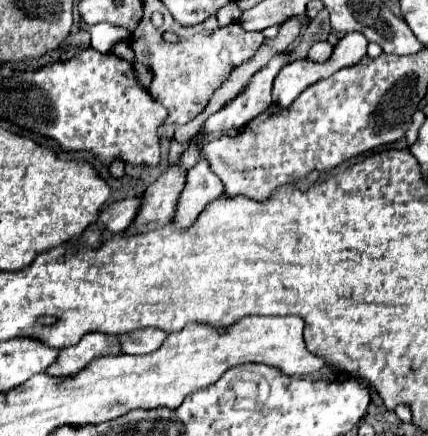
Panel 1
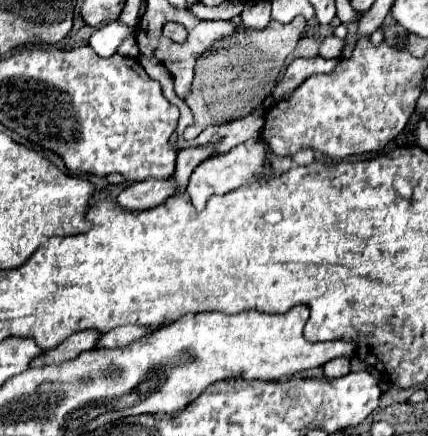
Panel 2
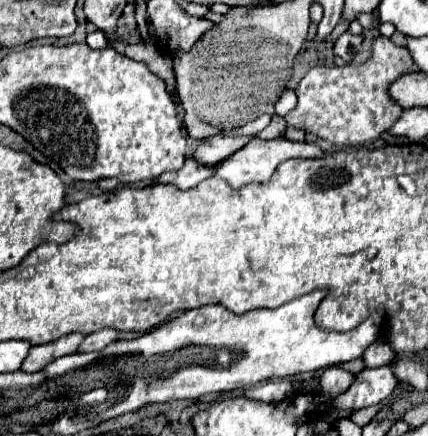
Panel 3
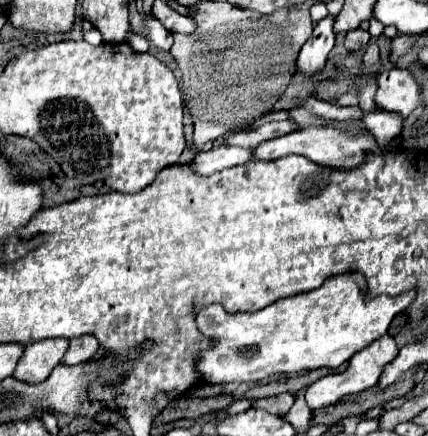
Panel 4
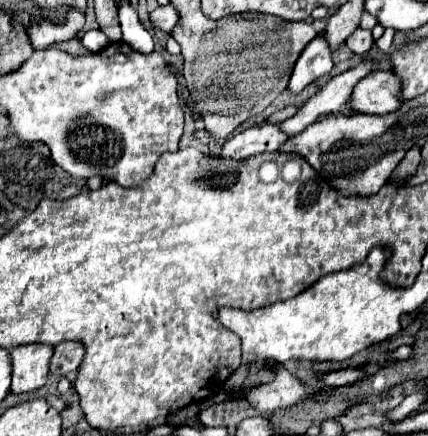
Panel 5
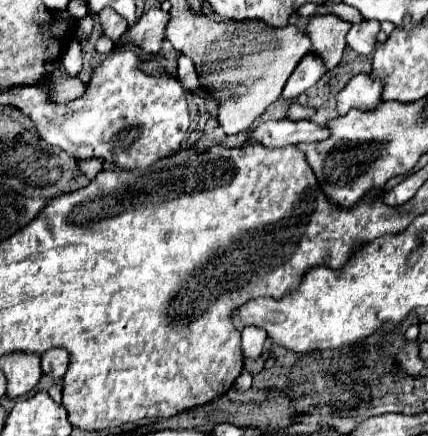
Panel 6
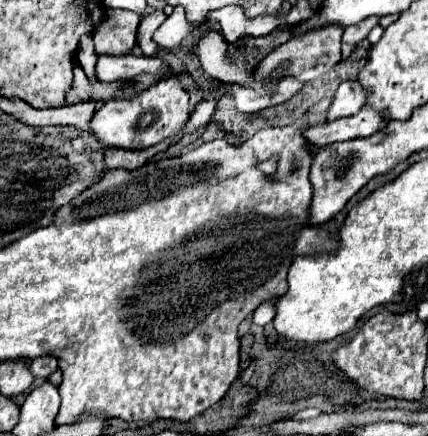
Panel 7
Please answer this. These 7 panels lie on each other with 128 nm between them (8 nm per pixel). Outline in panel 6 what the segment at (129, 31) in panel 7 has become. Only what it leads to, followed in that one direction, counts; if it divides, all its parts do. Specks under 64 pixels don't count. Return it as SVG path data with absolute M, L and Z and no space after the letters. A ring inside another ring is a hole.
M104 8L98 18L100 18L100 26L102 26L104 36L108 36L114 44L118 44L120 36L128 30L126 18L120 16L120 14L118 14L116 10L112 10L112 8Z

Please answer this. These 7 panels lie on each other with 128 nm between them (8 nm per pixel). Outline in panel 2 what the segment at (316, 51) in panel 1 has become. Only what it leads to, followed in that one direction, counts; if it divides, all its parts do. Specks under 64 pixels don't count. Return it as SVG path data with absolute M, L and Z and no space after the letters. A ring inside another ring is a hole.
M328 36L322 46L320 46L320 56L322 58L336 58L336 56L344 56L346 50L346 40L344 38L336 38L336 36Z

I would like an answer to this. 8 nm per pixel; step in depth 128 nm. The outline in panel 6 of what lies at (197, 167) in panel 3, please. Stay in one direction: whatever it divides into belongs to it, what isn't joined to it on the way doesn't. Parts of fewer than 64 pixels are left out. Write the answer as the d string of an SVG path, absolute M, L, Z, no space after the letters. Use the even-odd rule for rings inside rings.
M270 120L260 124L248 134L248 140L258 140L266 148L282 148L300 142L320 142L330 136L326 124L316 124L312 120Z

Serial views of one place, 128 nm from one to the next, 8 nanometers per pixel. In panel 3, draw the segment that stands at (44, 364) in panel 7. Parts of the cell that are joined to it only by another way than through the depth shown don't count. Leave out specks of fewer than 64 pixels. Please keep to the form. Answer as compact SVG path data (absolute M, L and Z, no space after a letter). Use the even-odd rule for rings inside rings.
M104 328L104 330L100 330L100 332L88 334L88 336L84 336L84 340L82 340L78 352L82 354L82 352L96 352L96 350L102 350L102 348L106 348L110 342L114 342L116 336L118 336L118 332L112 330L112 328Z

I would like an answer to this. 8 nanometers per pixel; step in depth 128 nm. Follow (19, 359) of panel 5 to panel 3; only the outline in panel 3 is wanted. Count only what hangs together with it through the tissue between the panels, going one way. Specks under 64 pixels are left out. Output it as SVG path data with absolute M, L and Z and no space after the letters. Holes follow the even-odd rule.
M76 332L76 334L68 334L68 336L62 336L60 340L52 340L48 344L38 344L38 346L32 346L26 360L22 362L22 370L24 372L38 372L42 370L46 364L54 362L56 358L62 358L62 356L68 356L68 354L74 354L78 350L82 342L82 336Z

